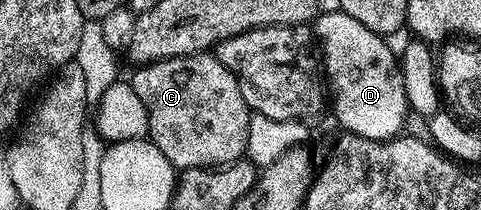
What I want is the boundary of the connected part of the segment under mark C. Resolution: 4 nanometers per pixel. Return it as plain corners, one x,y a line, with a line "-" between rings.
211,53
188,54
185,58
165,58
151,64
144,64
130,84
134,92
138,92
138,100
146,104
146,112
150,116
150,141
156,145
175,166
183,172
190,168
206,166
228,166
231,162
241,161
248,149
248,129
252,114
240,91
240,79
222,65
219,58

